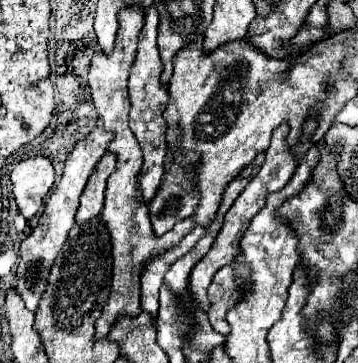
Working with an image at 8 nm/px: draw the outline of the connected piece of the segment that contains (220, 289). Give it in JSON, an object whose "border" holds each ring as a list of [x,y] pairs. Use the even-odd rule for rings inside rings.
{"border":[[[234,264],[224,266],[222,270],[216,272],[210,288],[208,288],[208,296],[210,296],[210,310],[208,310],[208,320],[212,324],[212,328],[218,334],[228,336],[230,332],[230,324],[226,322],[226,312],[240,300],[242,292],[240,292],[240,284],[236,282],[236,268]]]}

